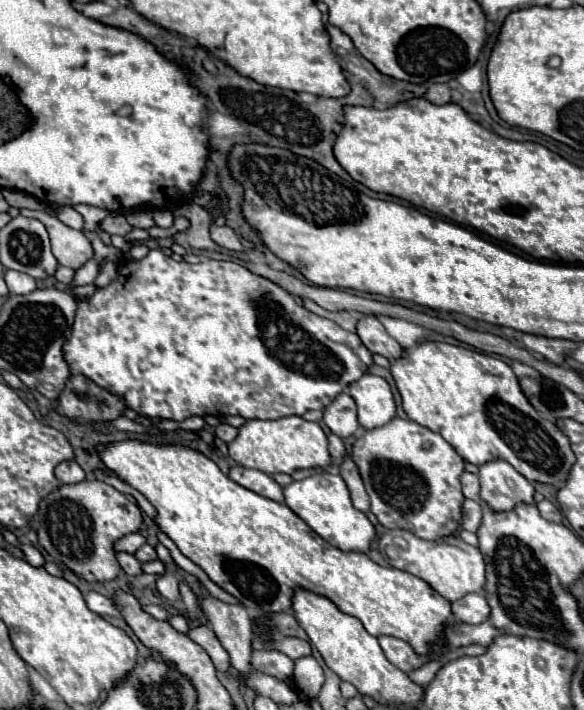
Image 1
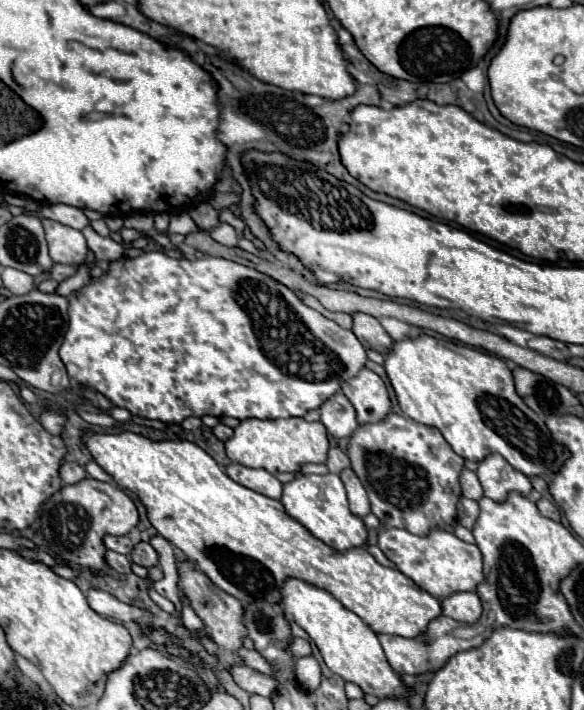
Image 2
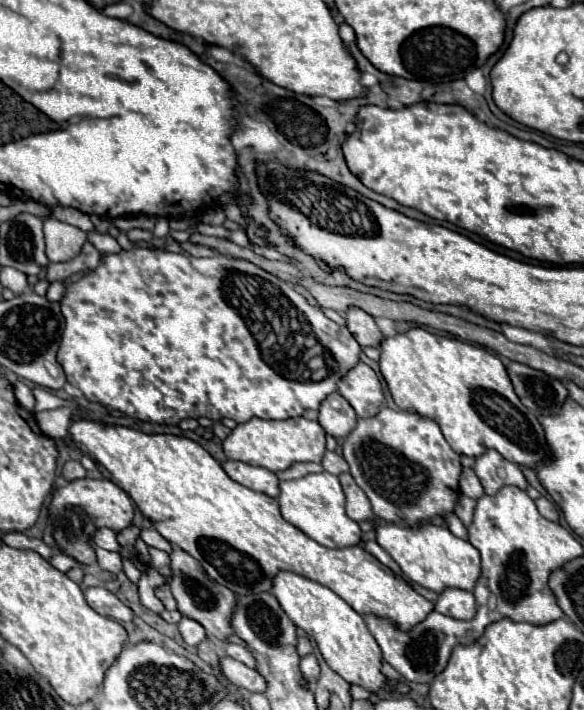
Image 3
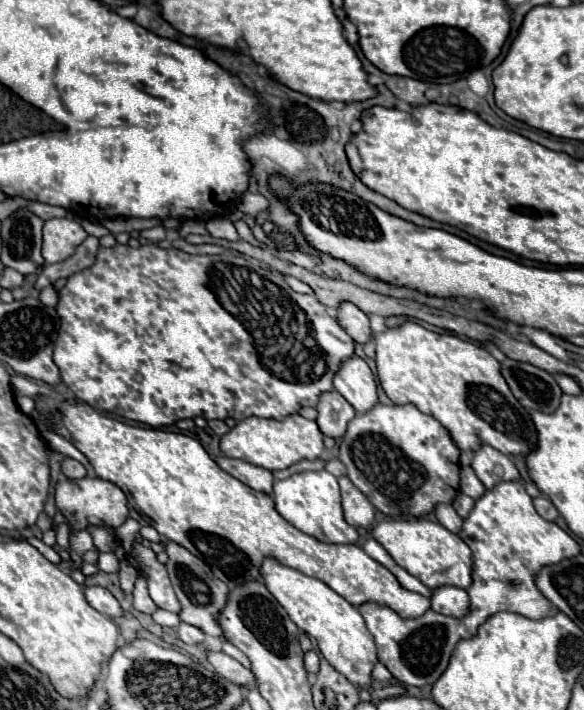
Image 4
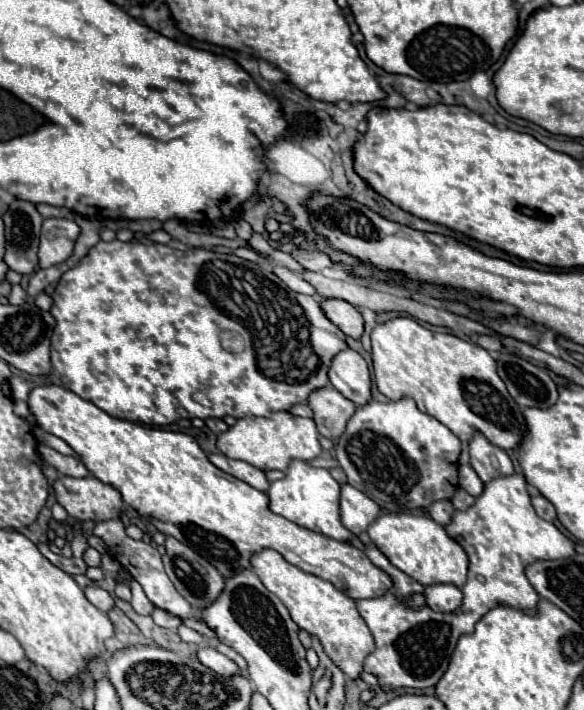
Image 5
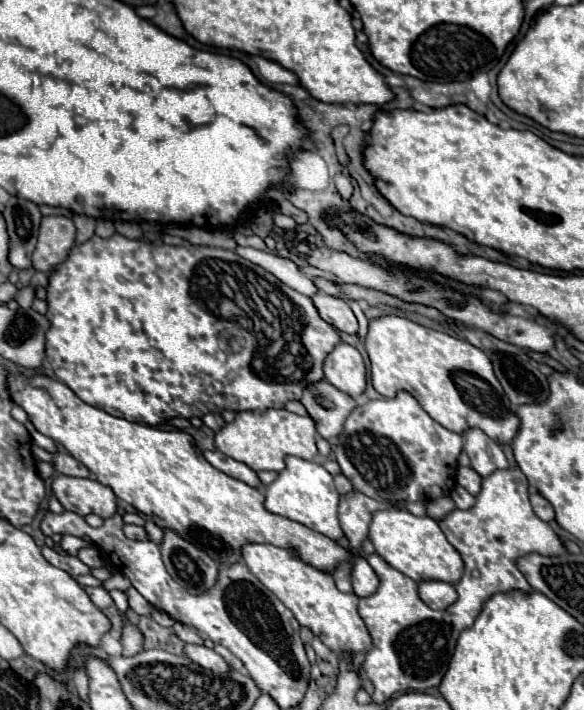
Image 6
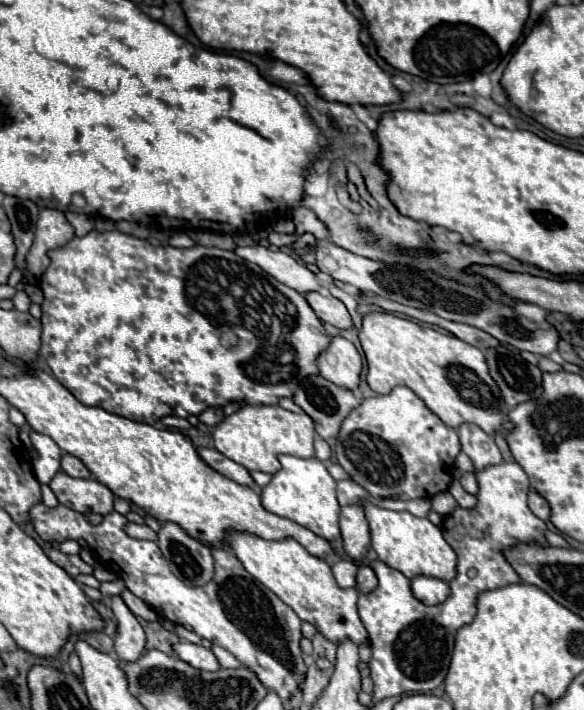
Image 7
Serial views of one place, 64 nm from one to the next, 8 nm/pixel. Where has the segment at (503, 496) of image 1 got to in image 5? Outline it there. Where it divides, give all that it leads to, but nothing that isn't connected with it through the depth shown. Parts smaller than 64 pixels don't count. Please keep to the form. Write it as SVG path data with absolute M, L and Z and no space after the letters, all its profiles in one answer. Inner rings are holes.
M476 432L470 438L468 450L470 450L470 464L482 482L488 482L498 476L508 476L514 472L508 454L502 448L490 444L490 440L480 432Z

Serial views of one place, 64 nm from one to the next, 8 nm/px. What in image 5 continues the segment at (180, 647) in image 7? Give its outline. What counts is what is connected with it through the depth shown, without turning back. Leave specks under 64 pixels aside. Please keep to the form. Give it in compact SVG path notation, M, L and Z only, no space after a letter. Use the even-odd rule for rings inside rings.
M200 648L200 650L196 650L196 658L198 658L204 666L208 666L210 670L214 670L214 672L220 674L220 676L240 674L240 672L238 672L238 666L236 666L230 658L222 656L222 654L220 654L218 650L214 650L214 648Z

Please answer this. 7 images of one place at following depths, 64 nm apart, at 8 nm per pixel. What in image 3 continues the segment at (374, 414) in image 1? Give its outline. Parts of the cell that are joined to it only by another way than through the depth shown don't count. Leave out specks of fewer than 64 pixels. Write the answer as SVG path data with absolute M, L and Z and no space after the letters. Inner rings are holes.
M358 362L338 380L338 392L350 402L358 416L374 416L374 412L378 412L378 408L384 404L380 380L364 362Z

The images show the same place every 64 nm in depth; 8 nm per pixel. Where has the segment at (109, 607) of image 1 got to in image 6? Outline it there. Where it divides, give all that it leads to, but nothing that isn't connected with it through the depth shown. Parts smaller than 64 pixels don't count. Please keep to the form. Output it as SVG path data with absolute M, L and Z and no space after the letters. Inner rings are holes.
M100 586L100 588L84 588L86 590L86 594L90 596L90 600L98 606L98 608L108 608L110 604L112 604L112 598L110 598L110 594Z

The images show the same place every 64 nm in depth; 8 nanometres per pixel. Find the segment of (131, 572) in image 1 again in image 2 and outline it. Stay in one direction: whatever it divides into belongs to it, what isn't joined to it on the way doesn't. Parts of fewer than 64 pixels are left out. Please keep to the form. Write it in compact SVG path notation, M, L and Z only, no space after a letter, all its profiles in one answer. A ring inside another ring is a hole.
M108 550L108 552L104 554L104 562L106 562L106 566L110 566L112 570L116 570L116 572L120 572L120 574L128 574L128 572L130 572L130 560L128 560L126 556L118 554L118 552Z

